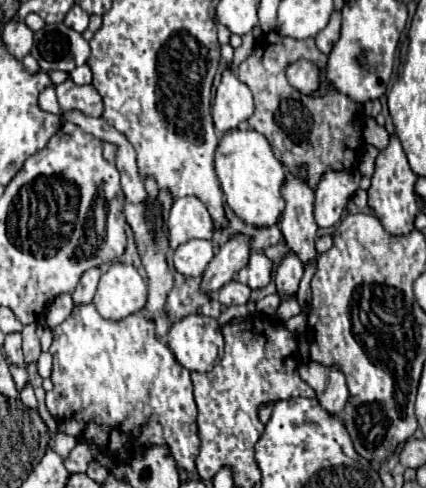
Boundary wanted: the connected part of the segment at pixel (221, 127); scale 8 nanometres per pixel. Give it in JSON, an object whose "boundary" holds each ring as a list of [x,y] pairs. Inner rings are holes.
{"boundary":[[[226,67],[222,71],[222,79],[212,105],[216,129],[220,133],[236,129],[250,117],[250,113],[254,113],[254,101],[248,85],[236,77],[236,71],[232,67]]]}

